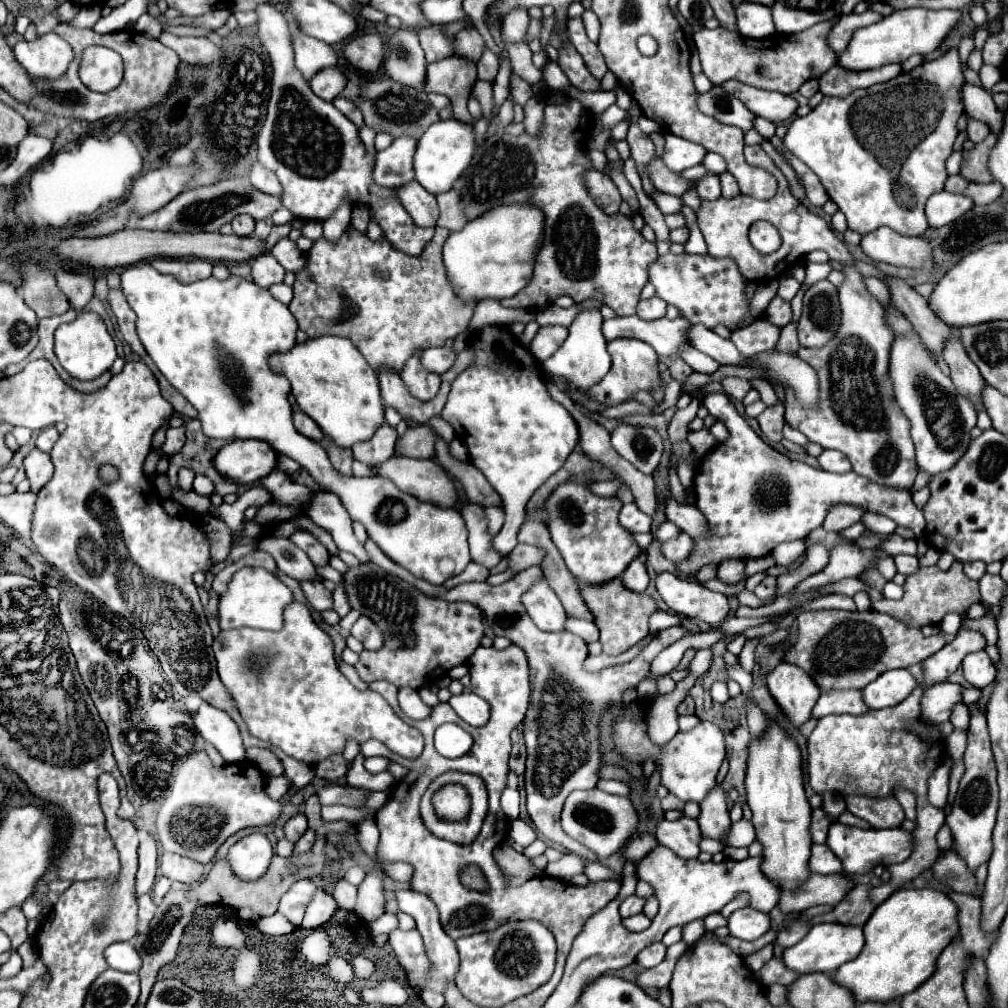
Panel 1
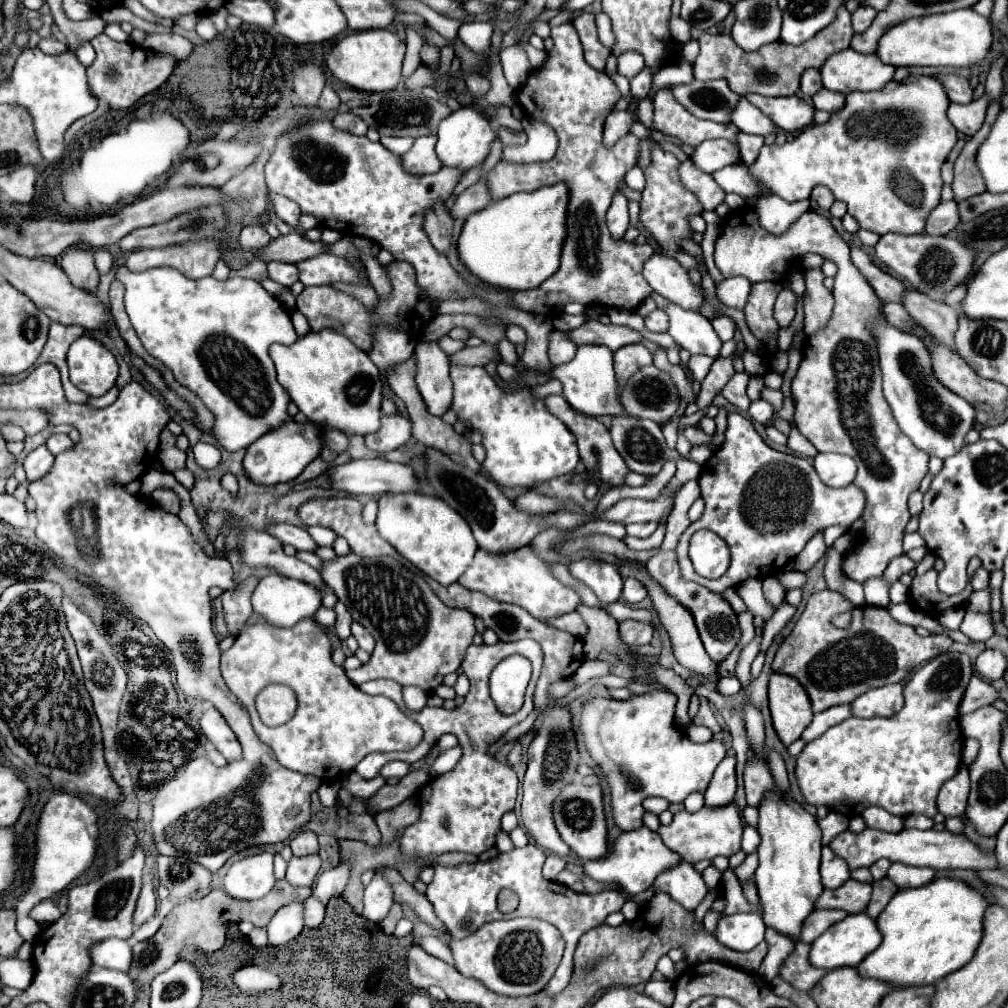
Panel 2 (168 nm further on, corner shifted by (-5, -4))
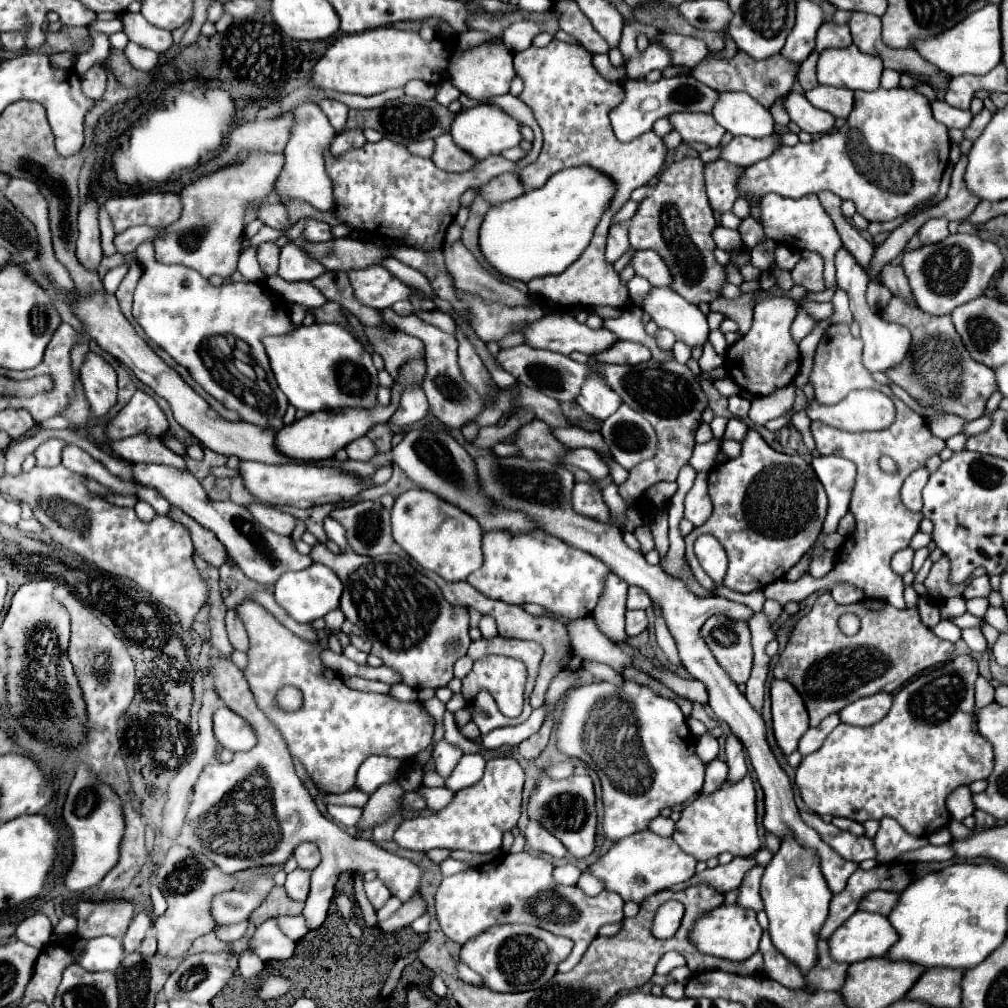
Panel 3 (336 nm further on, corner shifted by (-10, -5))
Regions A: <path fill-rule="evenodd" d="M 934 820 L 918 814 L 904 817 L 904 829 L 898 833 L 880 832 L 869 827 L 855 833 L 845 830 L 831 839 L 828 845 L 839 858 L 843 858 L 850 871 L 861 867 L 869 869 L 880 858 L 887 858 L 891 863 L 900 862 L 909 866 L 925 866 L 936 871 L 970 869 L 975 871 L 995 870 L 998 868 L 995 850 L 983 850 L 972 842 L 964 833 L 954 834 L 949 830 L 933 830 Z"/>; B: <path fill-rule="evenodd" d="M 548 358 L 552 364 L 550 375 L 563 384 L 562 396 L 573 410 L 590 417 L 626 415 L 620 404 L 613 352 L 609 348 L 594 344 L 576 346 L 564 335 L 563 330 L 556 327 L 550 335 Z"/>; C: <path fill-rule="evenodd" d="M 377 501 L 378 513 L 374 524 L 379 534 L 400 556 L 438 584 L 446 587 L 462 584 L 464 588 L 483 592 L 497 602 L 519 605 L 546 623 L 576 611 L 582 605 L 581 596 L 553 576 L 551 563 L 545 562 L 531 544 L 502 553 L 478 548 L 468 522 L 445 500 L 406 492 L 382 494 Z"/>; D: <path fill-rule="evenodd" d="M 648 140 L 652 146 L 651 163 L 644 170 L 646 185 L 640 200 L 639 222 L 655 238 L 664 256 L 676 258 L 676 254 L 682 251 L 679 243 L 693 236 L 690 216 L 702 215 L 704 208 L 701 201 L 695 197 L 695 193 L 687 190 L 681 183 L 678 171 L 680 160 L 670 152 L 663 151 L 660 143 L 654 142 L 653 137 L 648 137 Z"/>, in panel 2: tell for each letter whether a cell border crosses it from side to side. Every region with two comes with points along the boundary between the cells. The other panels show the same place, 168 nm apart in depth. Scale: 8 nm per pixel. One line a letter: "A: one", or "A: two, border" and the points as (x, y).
A: two, border (904, 829), (918, 829), (931, 829)
B: two, border (578, 346), (574, 355), (567, 363), (552, 367)
C: two, border (478, 548), (473, 554), (471, 563), (458, 578), (458, 582)
D: one

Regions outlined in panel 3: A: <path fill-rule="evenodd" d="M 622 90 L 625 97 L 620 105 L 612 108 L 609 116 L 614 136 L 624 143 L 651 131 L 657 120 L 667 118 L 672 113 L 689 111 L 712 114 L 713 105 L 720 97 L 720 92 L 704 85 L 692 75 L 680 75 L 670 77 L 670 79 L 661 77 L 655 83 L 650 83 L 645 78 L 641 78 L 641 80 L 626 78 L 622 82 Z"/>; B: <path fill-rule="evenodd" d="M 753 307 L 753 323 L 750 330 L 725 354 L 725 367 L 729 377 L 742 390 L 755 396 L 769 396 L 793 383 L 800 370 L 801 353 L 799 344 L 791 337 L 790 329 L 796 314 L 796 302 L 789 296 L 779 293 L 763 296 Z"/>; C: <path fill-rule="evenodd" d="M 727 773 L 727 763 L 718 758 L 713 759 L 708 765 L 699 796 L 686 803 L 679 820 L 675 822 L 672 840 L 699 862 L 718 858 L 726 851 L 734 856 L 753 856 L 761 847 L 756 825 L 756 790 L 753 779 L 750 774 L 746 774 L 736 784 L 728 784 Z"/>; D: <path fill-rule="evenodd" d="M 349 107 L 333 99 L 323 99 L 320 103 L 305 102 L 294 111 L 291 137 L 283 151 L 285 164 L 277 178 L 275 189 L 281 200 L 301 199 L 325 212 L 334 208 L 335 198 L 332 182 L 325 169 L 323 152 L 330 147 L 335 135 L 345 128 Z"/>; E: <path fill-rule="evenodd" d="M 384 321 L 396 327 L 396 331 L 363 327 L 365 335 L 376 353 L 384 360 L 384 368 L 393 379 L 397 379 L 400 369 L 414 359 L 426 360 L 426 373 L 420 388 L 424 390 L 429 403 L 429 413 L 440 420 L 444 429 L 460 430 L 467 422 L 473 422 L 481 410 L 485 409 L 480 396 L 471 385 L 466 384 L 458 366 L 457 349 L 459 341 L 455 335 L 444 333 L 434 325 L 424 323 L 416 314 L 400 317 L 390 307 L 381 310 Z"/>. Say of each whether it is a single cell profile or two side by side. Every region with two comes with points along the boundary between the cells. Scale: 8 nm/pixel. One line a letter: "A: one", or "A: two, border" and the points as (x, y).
A: one
B: one
C: two, border (725, 782), (713, 792), (699, 796)
D: two, border (318, 103), (324, 115), (337, 131)
E: two, border (396, 330), (398, 329), (419, 338), (424, 345), (425, 358)

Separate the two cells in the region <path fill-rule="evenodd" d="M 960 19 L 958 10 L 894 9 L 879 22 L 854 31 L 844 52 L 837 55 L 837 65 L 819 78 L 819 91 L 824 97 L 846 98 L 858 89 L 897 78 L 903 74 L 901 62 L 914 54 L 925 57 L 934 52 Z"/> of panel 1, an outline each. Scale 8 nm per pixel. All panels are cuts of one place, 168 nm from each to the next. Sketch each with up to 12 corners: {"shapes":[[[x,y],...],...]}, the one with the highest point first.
{"shapes":[[[894,9],[854,31],[847,71],[925,57],[957,26],[958,10]],[[901,63],[861,71],[835,65],[819,78],[824,97],[858,89],[903,74]]]}

